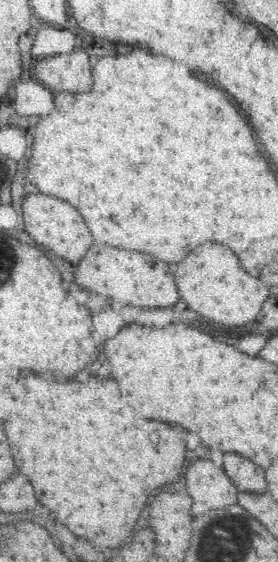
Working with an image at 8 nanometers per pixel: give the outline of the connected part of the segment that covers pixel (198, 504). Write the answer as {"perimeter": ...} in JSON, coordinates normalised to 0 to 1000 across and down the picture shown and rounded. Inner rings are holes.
{"perimeter":[[[730,820],[730,842],[694,842],[680,881],[694,884],[694,916],[730,916],[752,906],[845,899],[860,891],[845,859],[817,849],[817,840],[759,820]]]}

